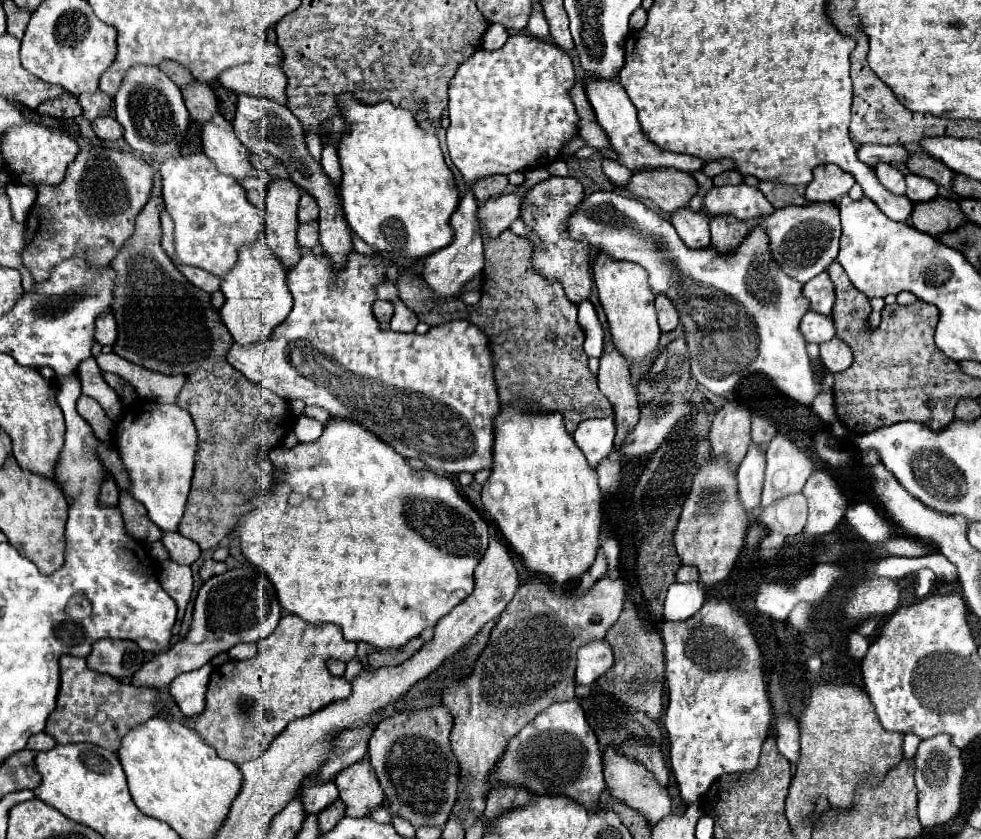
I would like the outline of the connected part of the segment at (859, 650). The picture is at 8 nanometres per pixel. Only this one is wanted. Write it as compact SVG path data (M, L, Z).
M863 636L861 638L849 638L849 652L851 652L851 656L863 658L867 648L869 648L869 642Z

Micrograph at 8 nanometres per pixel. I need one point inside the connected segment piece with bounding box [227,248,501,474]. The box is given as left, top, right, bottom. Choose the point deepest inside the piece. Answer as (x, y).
(433, 397)

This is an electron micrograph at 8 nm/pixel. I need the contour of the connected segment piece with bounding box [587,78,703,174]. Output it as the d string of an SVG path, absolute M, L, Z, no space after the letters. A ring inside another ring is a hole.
M589 78L587 80L587 96L595 110L599 126L603 128L603 132L609 138L609 148L617 154L617 162L623 164L625 168L629 168L631 172L655 170L655 168L677 168L681 172L693 174L703 168L703 162L699 162L699 158L691 158L687 154L665 152L643 134L641 124L637 120L637 110L633 106L633 102L627 98L623 86L619 86L619 82L591 82L591 78Z

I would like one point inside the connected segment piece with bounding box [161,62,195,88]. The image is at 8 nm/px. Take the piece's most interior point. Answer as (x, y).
(181, 76)

